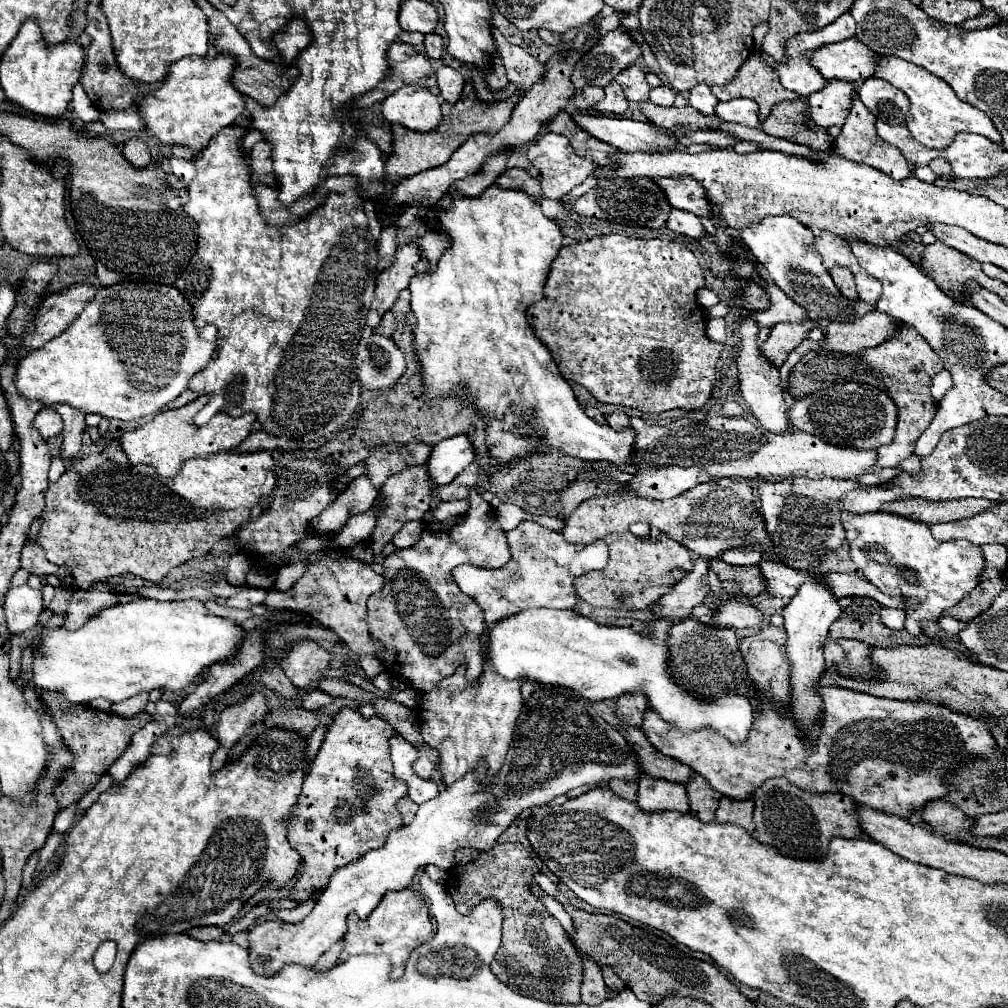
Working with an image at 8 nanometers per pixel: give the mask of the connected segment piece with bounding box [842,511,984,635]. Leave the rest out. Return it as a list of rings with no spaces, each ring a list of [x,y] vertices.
[[[842,511],[842,527],[846,531],[852,561],[864,577],[886,595],[912,599],[912,607],[904,609],[906,631],[910,635],[918,635],[924,621],[936,621],[944,609],[958,605],[976,587],[984,567],[980,545],[970,541],[938,543],[930,533],[928,523],[906,519],[896,513]]]

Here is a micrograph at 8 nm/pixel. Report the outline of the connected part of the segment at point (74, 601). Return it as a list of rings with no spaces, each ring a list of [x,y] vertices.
[[[96,581],[88,589],[78,589],[70,599],[64,627],[68,629],[82,627],[90,619],[90,615],[116,603],[118,603],[118,593],[106,581]]]

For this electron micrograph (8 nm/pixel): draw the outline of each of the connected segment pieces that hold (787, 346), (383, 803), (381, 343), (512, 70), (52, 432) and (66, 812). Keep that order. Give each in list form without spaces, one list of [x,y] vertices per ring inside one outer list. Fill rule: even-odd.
[[[810,318],[802,323],[778,323],[772,327],[772,333],[762,347],[764,351],[768,351],[768,355],[772,355],[772,363],[778,363],[780,367],[788,353],[794,351],[808,337],[808,333],[817,327],[817,318]]]
[[[348,707],[336,713],[334,723],[328,727],[316,759],[310,763],[310,771],[302,787],[304,791],[298,799],[298,807],[294,809],[288,821],[288,843],[302,855],[302,875],[292,887],[292,895],[298,903],[304,903],[312,893],[320,893],[338,869],[358,861],[368,851],[384,847],[388,833],[402,825],[402,817],[396,803],[406,797],[408,787],[394,777],[388,743],[388,739],[394,735],[396,729],[378,715],[366,719],[358,709]]]
[[[376,333],[360,339],[356,363],[360,383],[370,391],[392,387],[406,371],[404,355],[394,339]]]
[[[490,25],[490,31],[492,31],[496,47],[502,55],[508,79],[516,85],[516,89],[526,91],[528,87],[532,87],[532,83],[536,79],[540,79],[540,75],[544,73],[542,71],[544,67],[532,55],[528,55],[522,47],[514,47],[512,43],[508,43],[504,39],[504,35],[500,35],[500,31],[494,25]]]
[[[44,407],[36,419],[34,419],[34,427],[40,431],[40,435],[48,441],[52,437],[56,437],[62,431],[62,419],[60,415],[52,409],[52,407]]]
[[[74,801],[70,807],[66,807],[66,809],[62,809],[58,815],[56,815],[56,823],[54,823],[54,827],[52,827],[52,831],[54,833],[66,833],[66,831],[70,831],[70,827],[72,827],[72,823],[74,823],[74,817],[76,817],[76,811],[78,811],[78,801]]]

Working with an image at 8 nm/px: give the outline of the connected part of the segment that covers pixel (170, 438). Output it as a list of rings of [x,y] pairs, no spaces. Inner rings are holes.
[[[202,395],[194,403],[184,405],[182,409],[162,411],[152,421],[144,423],[142,427],[128,431],[128,433],[122,433],[120,443],[122,443],[122,449],[128,455],[130,463],[132,465],[152,463],[160,475],[172,477],[172,475],[176,475],[176,471],[180,469],[180,463],[184,463],[184,459],[190,459],[196,455],[204,457],[204,455],[212,455],[218,451],[234,451],[248,437],[248,433],[254,429],[256,415],[244,413],[242,417],[234,419],[228,413],[216,413],[206,425],[196,427],[194,415],[208,403],[208,399],[210,399],[208,395]]]

